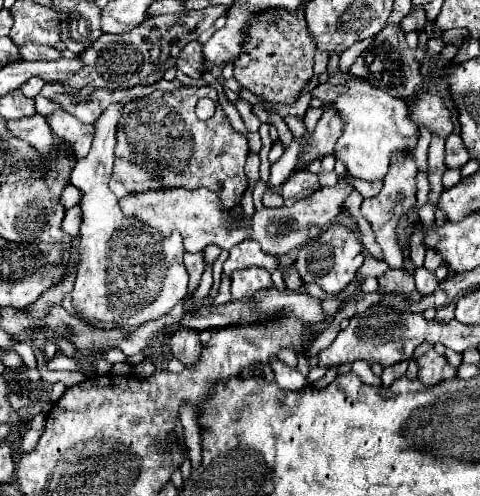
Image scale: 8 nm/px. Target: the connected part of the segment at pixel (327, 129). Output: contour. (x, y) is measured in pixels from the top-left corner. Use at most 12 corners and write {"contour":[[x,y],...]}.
{"contour":[[333,107],[303,145],[301,167],[331,155],[343,129]]}

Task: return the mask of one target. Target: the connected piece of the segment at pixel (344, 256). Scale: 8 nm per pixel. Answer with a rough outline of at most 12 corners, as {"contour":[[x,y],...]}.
{"contour":[[333,223],[301,247],[305,283],[337,295],[365,259],[355,231]]}

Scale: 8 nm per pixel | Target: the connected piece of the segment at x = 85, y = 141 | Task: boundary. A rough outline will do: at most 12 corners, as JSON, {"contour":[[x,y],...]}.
{"contour":[[65,111],[47,115],[59,139],[71,143],[75,157],[89,153],[94,124]]}

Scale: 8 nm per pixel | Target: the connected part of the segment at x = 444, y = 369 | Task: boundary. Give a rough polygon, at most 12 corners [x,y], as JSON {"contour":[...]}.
{"contour":[[433,349],[417,357],[419,381],[437,385],[457,369]]}

